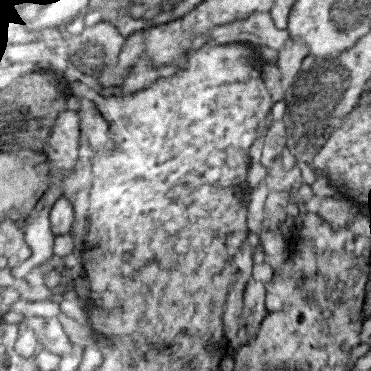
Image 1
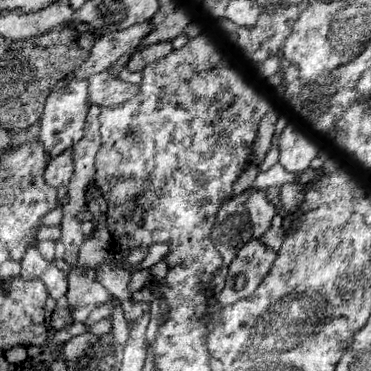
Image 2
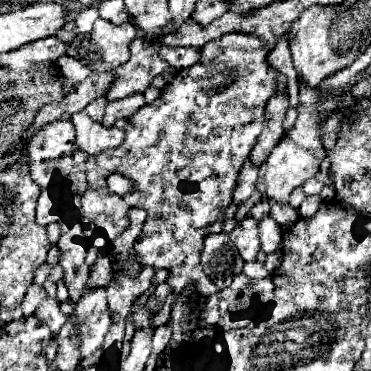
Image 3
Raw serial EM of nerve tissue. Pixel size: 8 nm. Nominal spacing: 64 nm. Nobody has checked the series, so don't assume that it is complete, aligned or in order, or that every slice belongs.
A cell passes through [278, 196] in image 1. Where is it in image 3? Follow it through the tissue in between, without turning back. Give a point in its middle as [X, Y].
[296, 158]

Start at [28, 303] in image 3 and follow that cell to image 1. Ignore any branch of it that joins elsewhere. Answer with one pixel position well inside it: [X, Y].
[26, 347]

